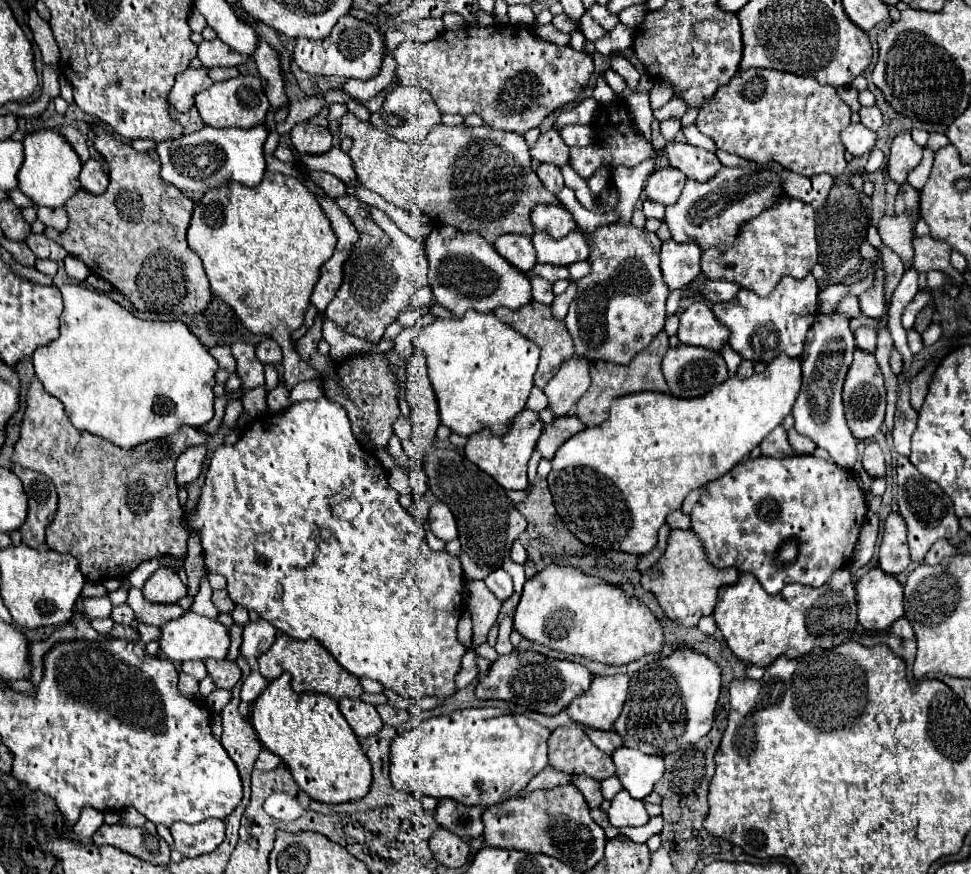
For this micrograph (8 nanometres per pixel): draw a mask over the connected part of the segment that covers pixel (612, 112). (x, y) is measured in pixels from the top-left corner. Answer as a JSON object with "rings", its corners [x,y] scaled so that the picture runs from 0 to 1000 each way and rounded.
{"rings":[[[634,113],[632,118],[628,120],[618,120],[616,122],[616,134],[614,138],[610,141],[612,150],[616,152],[616,159],[606,166],[606,168],[589,168],[587,170],[587,182],[585,182],[585,189],[599,203],[599,205],[606,205],[610,203],[610,198],[614,193],[618,193],[620,189],[626,189],[626,191],[636,191],[636,189],[643,189],[643,191],[653,191],[665,182],[673,182],[674,186],[677,184],[677,172],[665,164],[665,159],[661,159],[655,150],[653,150],[653,143],[651,143],[651,136],[643,122],[643,118],[639,113]]]}

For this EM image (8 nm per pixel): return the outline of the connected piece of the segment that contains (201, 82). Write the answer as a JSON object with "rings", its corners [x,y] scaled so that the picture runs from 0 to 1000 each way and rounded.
{"rings":[[[192,79],[181,86],[181,95],[177,104],[173,106],[173,118],[183,129],[192,129],[200,120],[200,111],[208,104],[212,104],[218,97],[214,90],[214,81],[208,79]]]}

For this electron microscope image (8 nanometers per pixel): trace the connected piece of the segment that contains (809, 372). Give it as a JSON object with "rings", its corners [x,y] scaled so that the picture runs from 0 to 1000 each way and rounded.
{"rings":[[[842,360],[838,374],[832,379],[828,404],[824,406],[826,443],[816,466],[816,475],[820,479],[818,491],[832,498],[842,511],[851,514],[865,534],[880,534],[884,527],[884,502],[873,491],[867,463],[867,441],[882,399],[873,367],[875,365],[867,360]]]}

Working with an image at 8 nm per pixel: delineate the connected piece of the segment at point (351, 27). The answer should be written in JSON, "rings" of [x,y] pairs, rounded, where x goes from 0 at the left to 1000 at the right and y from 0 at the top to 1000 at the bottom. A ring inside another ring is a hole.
{"rings":[[[354,17],[348,22],[348,26],[344,29],[344,35],[336,45],[317,47],[317,45],[307,42],[301,68],[317,86],[356,88],[356,90],[377,93],[377,90],[383,90],[391,81],[395,63],[398,63],[398,51],[395,51],[395,40],[391,38],[389,29],[371,24],[363,17]]]}

